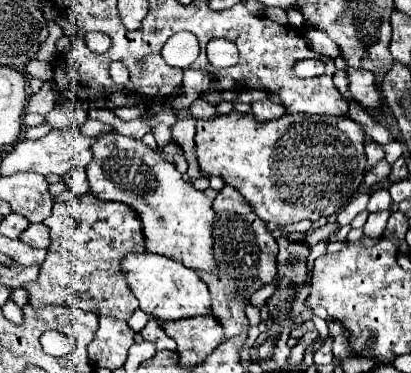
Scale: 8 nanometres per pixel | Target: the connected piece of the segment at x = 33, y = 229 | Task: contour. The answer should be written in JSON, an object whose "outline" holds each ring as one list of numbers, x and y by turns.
{"outline":[[30,224,22,234,20,240,32,248,48,248,50,246,50,232,46,224]]}

